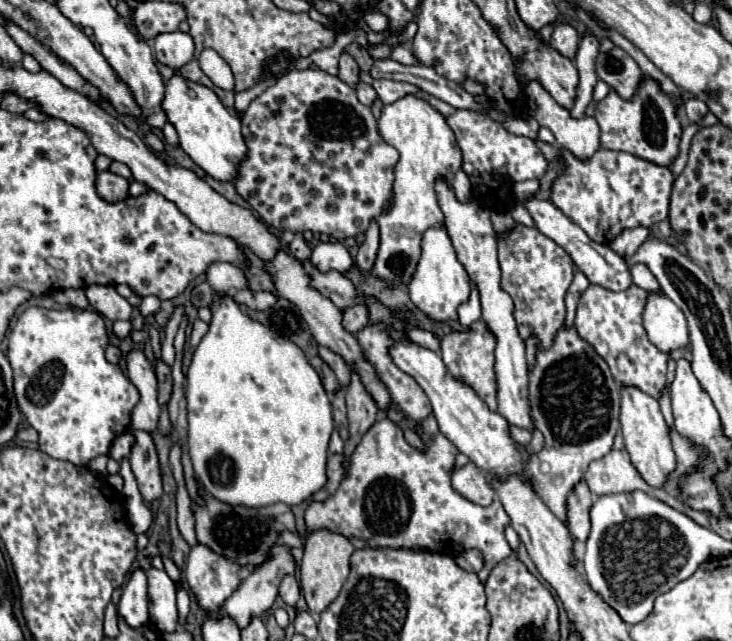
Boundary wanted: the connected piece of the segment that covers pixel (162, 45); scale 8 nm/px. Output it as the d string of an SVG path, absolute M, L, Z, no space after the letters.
M180 30L170 34L158 34L154 38L154 54L156 60L170 68L182 68L192 60L194 56L194 42L190 34L184 34Z

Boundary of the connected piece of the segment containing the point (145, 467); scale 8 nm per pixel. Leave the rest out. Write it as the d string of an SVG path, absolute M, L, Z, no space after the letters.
M132 430L134 446L130 454L132 472L138 482L138 490L146 504L158 500L162 496L162 478L158 468L158 454L152 442L152 436L144 430Z

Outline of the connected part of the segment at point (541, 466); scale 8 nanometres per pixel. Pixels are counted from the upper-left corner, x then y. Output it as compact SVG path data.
M562 326L550 348L536 350L536 362L530 370L528 404L534 426L544 434L544 448L526 458L522 476L532 480L544 504L566 524L568 494L584 478L588 464L612 450L620 426L620 388L608 364L578 336L576 328Z

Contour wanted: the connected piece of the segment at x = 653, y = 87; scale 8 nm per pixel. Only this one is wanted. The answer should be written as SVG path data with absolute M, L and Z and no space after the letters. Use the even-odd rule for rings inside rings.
M646 78L638 88L636 96L626 102L614 90L596 104L594 118L600 126L600 142L608 150L622 150L644 160L650 160L660 166L670 166L672 160L678 156L678 144L682 134L680 116L676 112L674 102L660 90L660 86Z

